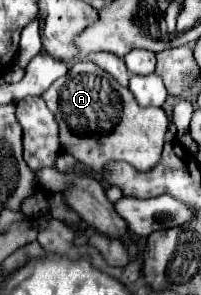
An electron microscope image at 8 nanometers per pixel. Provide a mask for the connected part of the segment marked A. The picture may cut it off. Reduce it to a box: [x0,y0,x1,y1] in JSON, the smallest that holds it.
[41,59,169,177]

